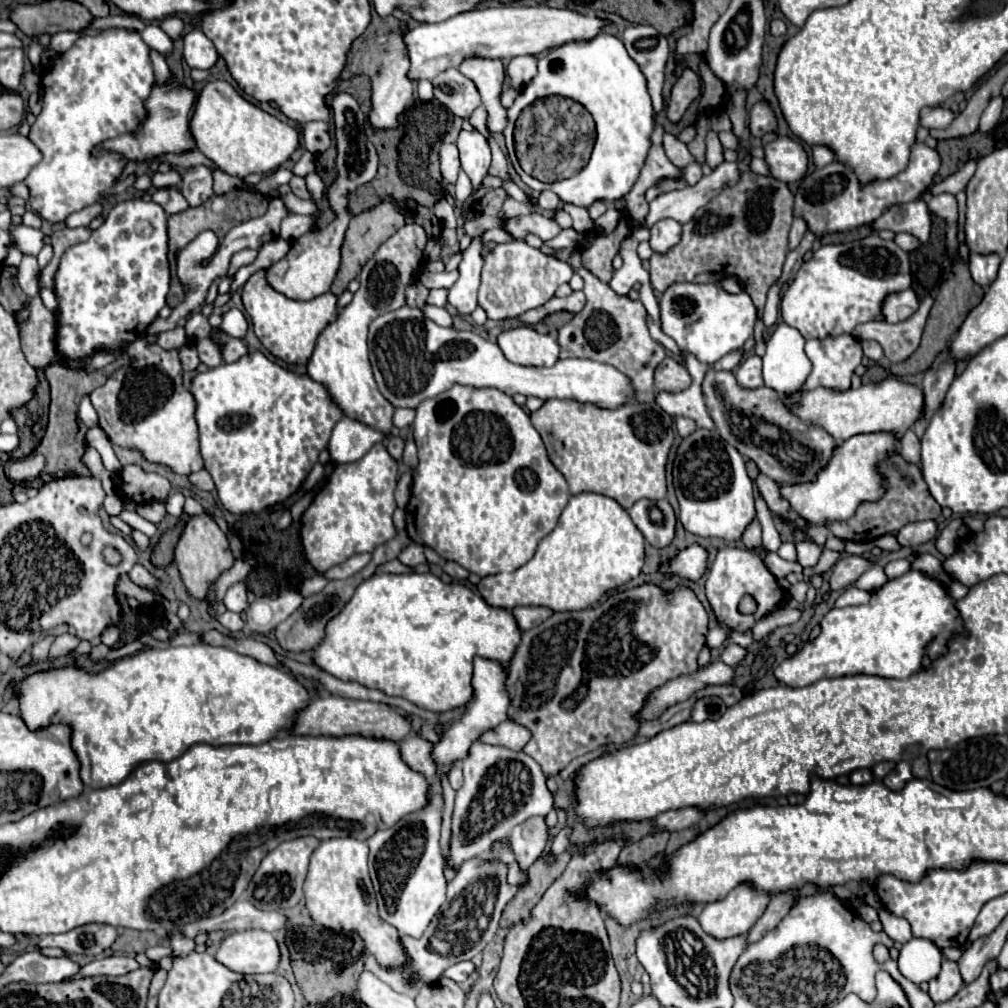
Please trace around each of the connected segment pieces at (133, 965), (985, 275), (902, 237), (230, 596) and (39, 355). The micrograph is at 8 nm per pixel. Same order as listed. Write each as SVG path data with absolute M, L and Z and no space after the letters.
M111 955L105 959L95 959L87 965L83 965L73 977L69 979L85 979L85 977L97 977L97 975L125 975L129 971L139 969L139 963L133 957L125 955Z
M971 253L969 259L969 269L973 275L973 281L979 283L981 287L989 287L999 273L1001 257L999 255L981 255L981 253Z
M897 233L897 235L895 235L895 243L897 243L903 251L913 251L915 247L919 247L919 241L917 241L913 235L909 235L909 233Z
M235 583L235 585L231 585L229 589L227 589L227 593L225 593L225 597L223 597L223 603L225 603L225 607L229 609L229 611L235 611L235 613L243 613L245 609L247 609L247 587L245 587L245 583Z
M33 297L27 303L29 317L17 323L21 349L29 365L45 369L55 359L55 317L43 305L41 297Z

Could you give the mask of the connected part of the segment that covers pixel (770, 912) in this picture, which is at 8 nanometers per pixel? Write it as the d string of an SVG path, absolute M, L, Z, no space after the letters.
M787 891L783 895L775 895L771 897L765 913L761 915L761 919L749 929L747 933L747 943L755 943L759 941L761 937L765 937L769 931L773 931L779 921L787 915L787 911L791 909L791 903L793 903L793 897L795 897L795 891Z

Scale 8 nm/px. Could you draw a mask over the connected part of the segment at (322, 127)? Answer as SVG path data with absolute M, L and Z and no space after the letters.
M311 121L303 129L303 143L305 149L311 151L313 155L323 153L329 147L329 129L325 121Z

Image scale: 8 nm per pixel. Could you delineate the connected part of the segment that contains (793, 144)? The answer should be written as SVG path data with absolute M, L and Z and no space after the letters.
M779 137L765 145L765 161L771 167L771 175L783 183L799 183L809 167L803 143L791 137Z

